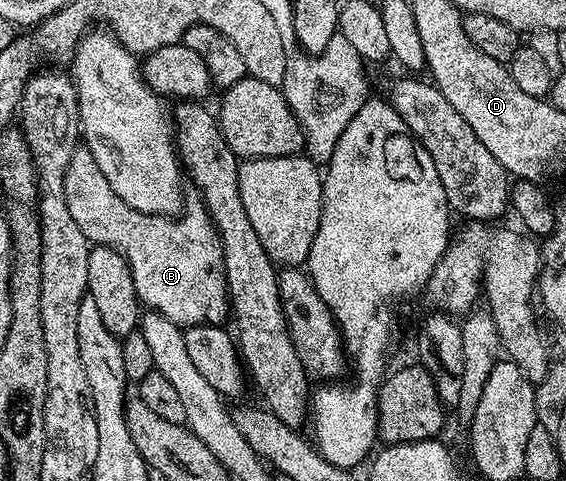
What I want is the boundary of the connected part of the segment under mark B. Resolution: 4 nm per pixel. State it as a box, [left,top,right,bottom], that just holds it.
[64,148,229,328]

